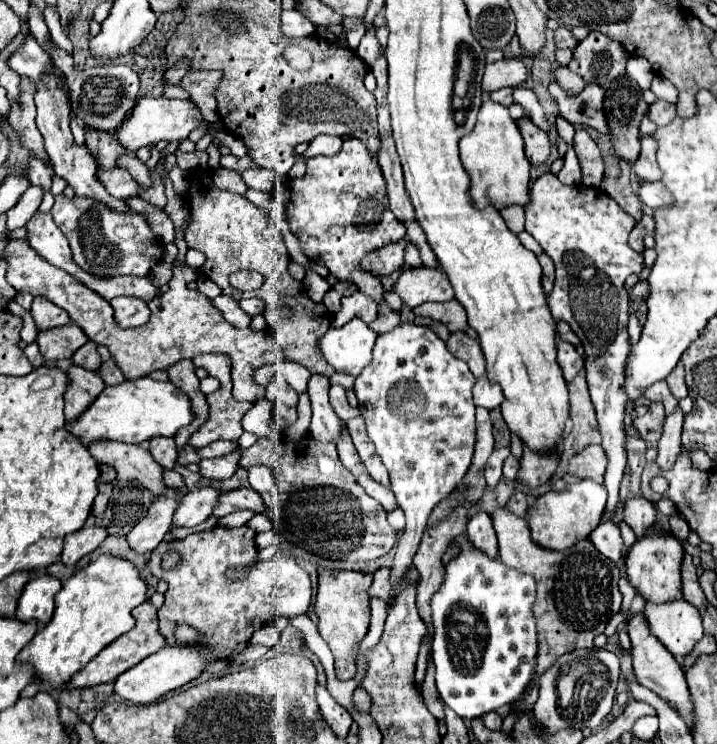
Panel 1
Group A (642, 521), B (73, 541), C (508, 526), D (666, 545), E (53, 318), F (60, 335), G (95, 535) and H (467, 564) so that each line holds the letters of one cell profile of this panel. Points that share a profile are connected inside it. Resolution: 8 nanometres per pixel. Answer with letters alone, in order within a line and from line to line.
A
B G
C
D
E
F
H

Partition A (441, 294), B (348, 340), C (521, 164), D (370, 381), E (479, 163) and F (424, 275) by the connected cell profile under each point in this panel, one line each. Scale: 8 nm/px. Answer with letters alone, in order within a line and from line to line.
A F
B
C E
D

